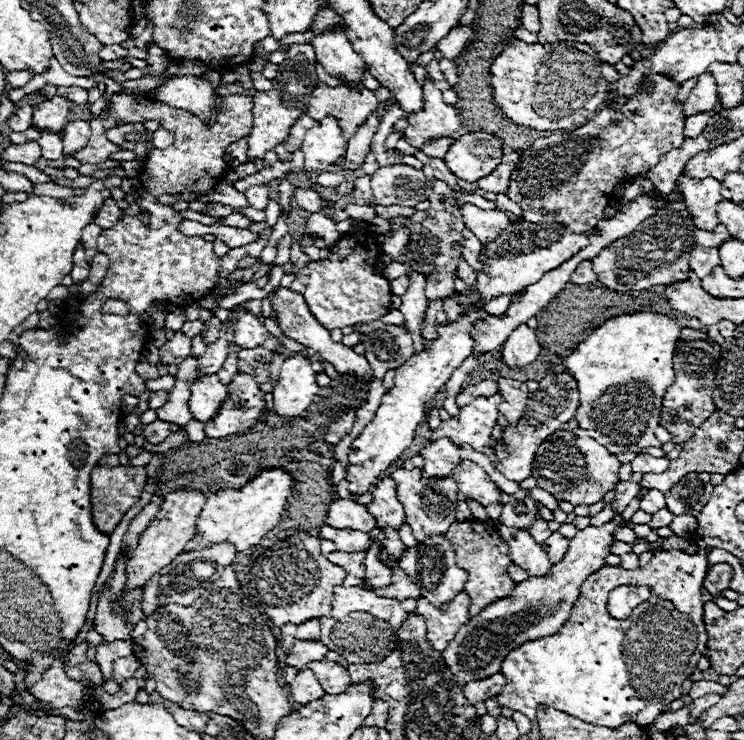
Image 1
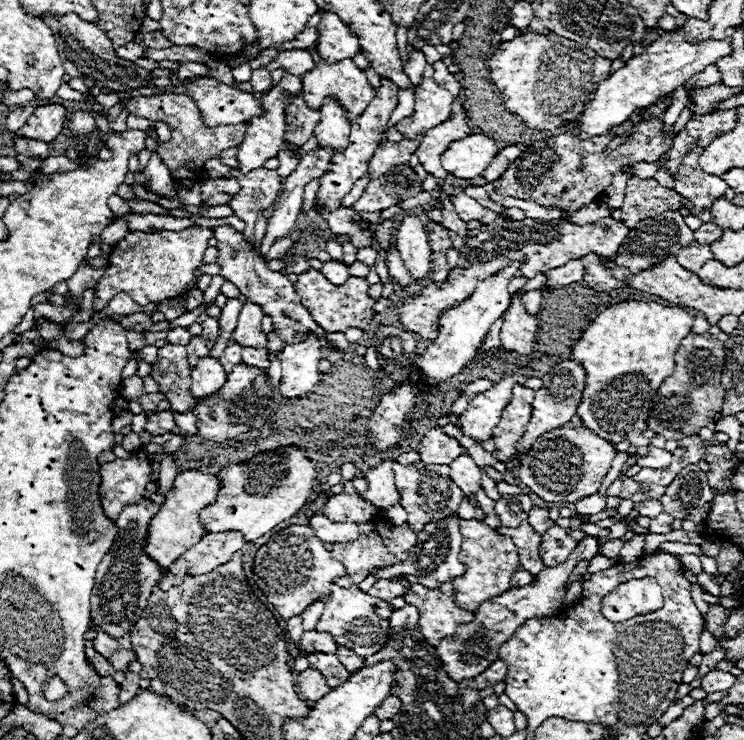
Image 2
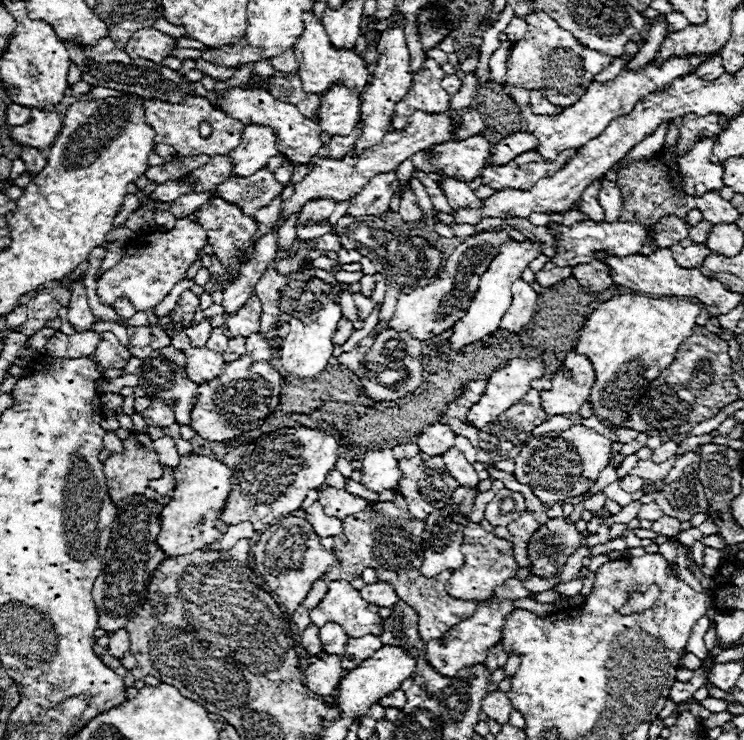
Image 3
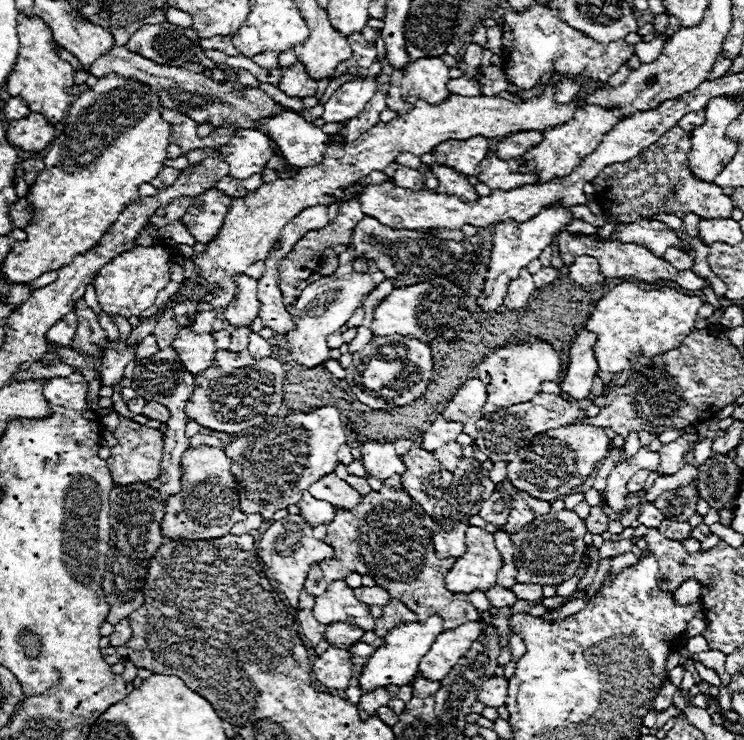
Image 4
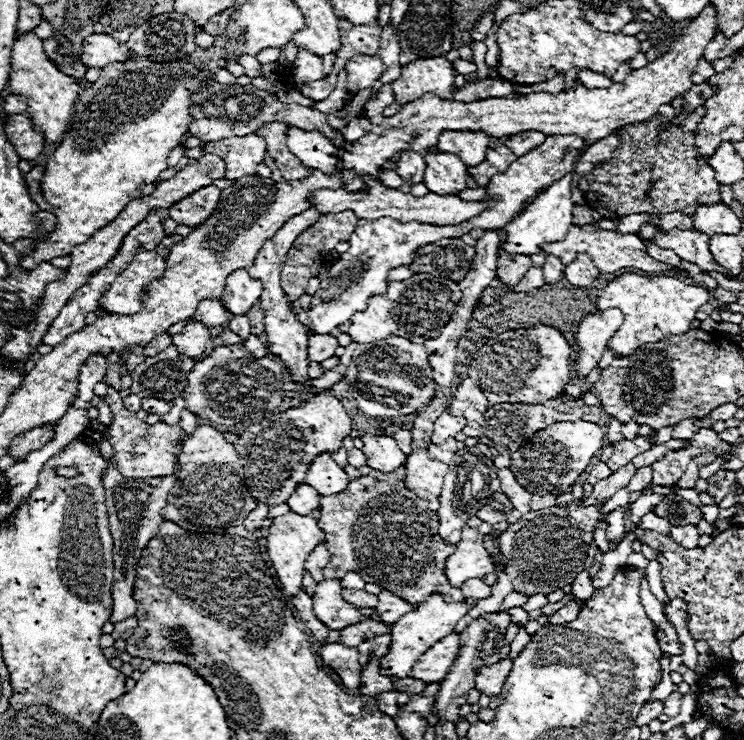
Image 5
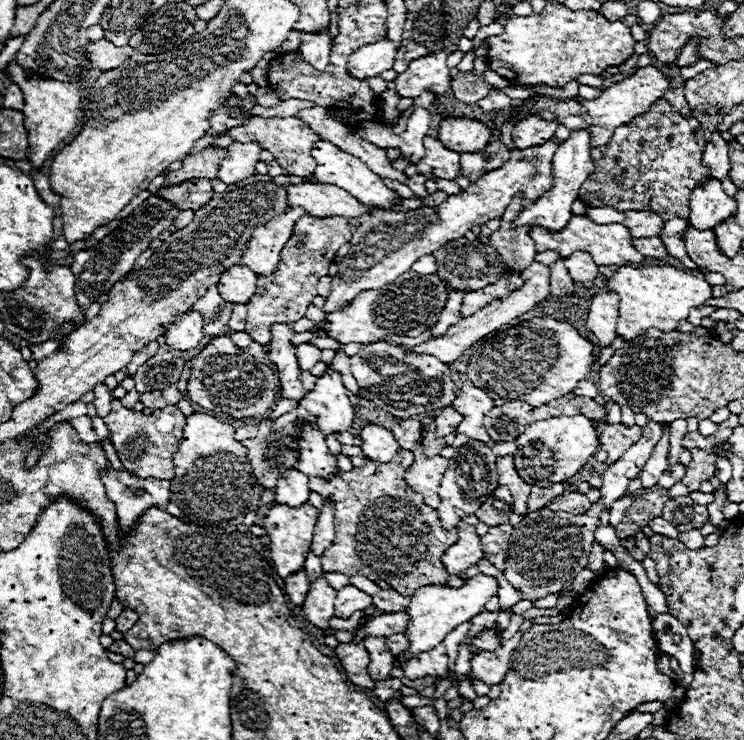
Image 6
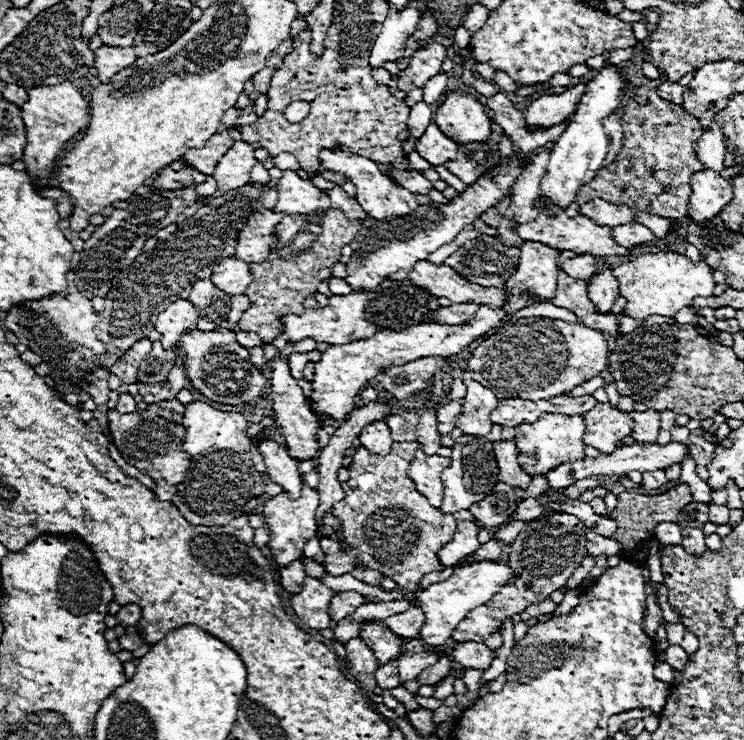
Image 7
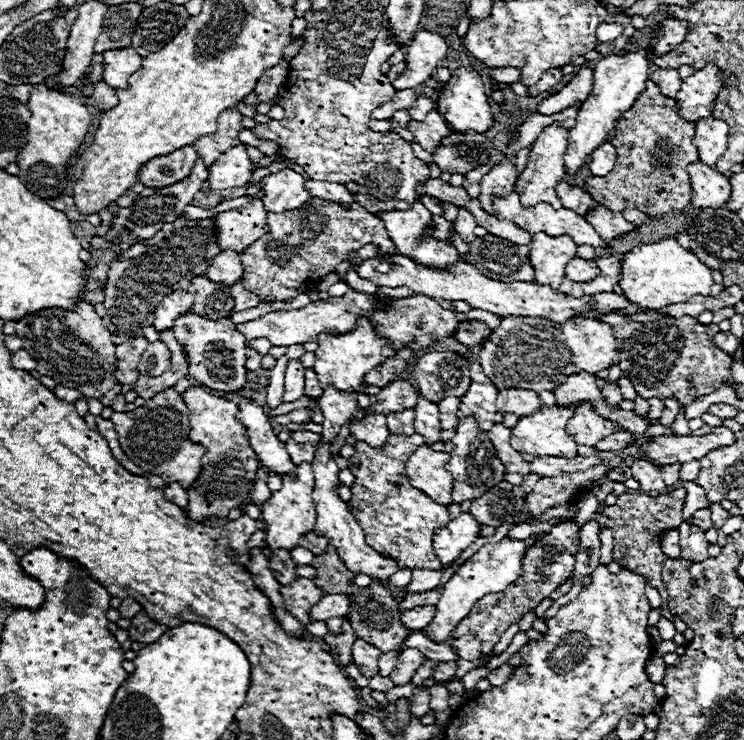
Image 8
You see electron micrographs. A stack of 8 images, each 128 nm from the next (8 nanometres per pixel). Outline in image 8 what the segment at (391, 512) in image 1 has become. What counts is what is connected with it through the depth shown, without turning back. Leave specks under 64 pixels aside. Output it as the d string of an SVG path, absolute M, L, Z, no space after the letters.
M368 414L364 420L356 420L352 424L352 436L354 440L362 440L370 444L372 448L380 448L386 444L390 432L386 426L384 414Z

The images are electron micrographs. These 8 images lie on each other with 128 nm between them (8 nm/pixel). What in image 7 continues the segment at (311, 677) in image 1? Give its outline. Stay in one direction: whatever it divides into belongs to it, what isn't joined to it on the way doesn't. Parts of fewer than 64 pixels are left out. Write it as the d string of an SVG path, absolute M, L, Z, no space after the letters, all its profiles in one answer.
M352 638L344 644L346 648L346 660L348 660L348 672L362 684L364 690L374 692L376 688L376 680L374 680L374 672L376 672L376 656L374 652L360 640L360 638Z

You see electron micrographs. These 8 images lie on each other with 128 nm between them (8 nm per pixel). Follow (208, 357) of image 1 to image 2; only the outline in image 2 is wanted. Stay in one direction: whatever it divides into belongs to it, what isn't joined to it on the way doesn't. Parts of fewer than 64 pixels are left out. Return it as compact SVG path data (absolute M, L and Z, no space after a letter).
M228 298L228 302L224 304L222 308L222 314L220 314L220 338L216 340L216 344L210 348L210 356L212 358L220 358L224 348L230 344L230 336L236 328L236 320L238 320L238 314L240 314L240 308L242 308L242 302L236 300L236 298Z

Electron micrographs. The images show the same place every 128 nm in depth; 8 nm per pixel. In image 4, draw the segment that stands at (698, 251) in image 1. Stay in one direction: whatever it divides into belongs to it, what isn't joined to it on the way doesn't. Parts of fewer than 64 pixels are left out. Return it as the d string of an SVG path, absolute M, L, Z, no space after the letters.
M670 246L670 248L666 250L666 254L664 254L664 258L666 258L674 268L692 268L692 266L694 266L694 256L696 256L694 250L684 252L684 250L676 248L676 246Z

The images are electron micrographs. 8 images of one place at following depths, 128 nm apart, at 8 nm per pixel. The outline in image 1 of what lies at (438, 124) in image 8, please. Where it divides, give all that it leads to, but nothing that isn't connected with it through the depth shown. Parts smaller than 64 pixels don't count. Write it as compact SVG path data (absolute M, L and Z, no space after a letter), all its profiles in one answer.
M466 204L462 208L462 216L464 216L464 224L484 246L494 242L500 236L500 232L512 224L512 218L506 212L482 210L472 204Z

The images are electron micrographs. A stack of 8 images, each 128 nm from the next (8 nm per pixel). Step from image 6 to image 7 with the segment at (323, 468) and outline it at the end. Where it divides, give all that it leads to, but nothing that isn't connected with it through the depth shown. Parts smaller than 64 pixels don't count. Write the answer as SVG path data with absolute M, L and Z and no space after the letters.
M278 354L276 358L270 360L270 368L272 368L272 380L270 380L272 386L270 386L268 398L270 398L272 410L276 412L274 422L280 426L280 434L284 436L284 444L288 448L288 454L294 456L294 460L298 460L298 462L314 460L316 454L318 454L318 450L320 450L318 436L316 436L316 432L320 430L320 420L314 414L314 410L310 408L310 402L304 396L302 388L292 378L290 368L288 368L288 360L280 358L280 354Z

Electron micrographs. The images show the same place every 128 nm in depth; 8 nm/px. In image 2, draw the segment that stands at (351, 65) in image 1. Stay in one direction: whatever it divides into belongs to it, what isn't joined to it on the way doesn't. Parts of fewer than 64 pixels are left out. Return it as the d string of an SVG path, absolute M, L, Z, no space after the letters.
M324 12L318 24L318 44L316 50L322 60L328 64L336 64L346 58L354 58L360 52L360 44L356 36L352 36L350 28L336 16Z

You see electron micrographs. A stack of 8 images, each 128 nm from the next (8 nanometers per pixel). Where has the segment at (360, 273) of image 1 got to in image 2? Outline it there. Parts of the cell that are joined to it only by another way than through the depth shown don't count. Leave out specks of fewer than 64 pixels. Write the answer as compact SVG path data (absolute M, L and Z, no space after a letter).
M310 268L305 273L298 275L294 287L296 292L300 292L302 304L312 312L314 320L326 332L344 332L350 326L364 330L370 324L370 320L376 316L376 312L374 312L376 300L372 300L368 296L370 284L366 282L366 278L350 276L342 286L336 286L328 278L324 278L321 271Z

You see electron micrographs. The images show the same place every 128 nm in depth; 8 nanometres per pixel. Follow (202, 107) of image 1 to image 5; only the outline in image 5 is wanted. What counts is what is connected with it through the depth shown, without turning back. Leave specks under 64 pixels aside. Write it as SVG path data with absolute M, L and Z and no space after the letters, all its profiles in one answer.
M290 126L286 130L286 144L300 164L322 170L322 172L334 172L336 148L322 132Z

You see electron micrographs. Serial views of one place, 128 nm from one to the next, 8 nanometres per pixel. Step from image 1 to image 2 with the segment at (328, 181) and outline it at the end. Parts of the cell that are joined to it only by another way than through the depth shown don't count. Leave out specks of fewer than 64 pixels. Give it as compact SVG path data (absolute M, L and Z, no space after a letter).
M314 178L312 182L308 182L304 186L304 204L302 204L302 210L310 210L314 200L316 200L316 192L318 192L318 186L320 186L320 178Z

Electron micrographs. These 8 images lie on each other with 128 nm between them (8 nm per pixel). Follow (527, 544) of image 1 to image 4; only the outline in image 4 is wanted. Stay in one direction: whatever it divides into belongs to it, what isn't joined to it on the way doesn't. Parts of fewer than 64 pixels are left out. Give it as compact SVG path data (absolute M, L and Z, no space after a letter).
M504 480L502 484L504 484L504 490L506 490L508 494L512 494L512 498L514 498L514 502L512 502L512 512L510 512L510 516L508 516L506 524L504 524L504 530L510 532L510 534L516 534L518 530L522 530L526 524L530 524L530 522L534 520L534 514L532 514L532 510L526 506L526 502L514 492L514 486L512 486L508 480Z

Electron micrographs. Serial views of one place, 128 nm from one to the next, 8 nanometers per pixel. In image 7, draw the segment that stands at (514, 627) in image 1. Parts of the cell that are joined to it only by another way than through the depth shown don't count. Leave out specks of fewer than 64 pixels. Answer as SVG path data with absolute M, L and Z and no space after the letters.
M404 652L398 658L398 672L400 672L400 680L416 680L418 674L426 668L430 668L432 664L436 664L440 660L440 654L436 652Z

